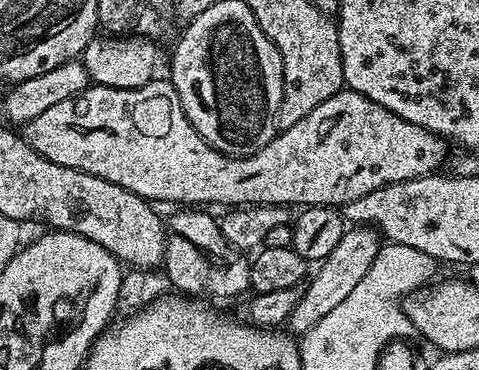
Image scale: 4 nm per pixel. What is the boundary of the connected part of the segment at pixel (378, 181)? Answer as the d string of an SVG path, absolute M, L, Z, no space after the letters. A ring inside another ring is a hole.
M160 78L153 79L149 84L132 89L89 86L82 94L78 94L74 98L66 98L66 102L58 102L55 106L50 106L50 110L38 114L38 118L34 118L28 124L23 125L22 135L29 146L34 150L38 150L38 154L50 158L50 162L58 162L58 166L70 166L74 170L94 174L106 182L114 182L118 186L138 194L142 199L149 202L169 200L170 203L176 204L172 206L212 206L208 204L228 204L224 206L247 206L250 204L279 204L281 206L300 204L299 206L311 206L313 204L327 204L329 206L343 206L349 204L354 198L362 198L387 184L397 184L398 182L413 180L419 176L431 176L439 173L443 169L440 167L443 166L444 159L448 156L448 148L450 149L449 141L445 140L443 136L434 134L422 126L414 126L414 122L406 122L406 118L398 118L398 114L386 110L386 106L378 106L378 102L374 102L362 94L351 90L342 90L338 94L334 94L334 98L326 98L326 102L322 102L322 106L314 106L314 110L310 110L310 114L306 114L306 118L302 118L302 122L294 122L294 126L277 131L276 137L266 146L262 146L262 150L258 150L249 156L227 156L218 150L214 150L214 146L210 146L206 142L206 138L202 138L202 134L198 134L198 130L194 130L190 118L186 118L186 110L182 110L182 102L178 98L176 88L167 79L160 80Z

